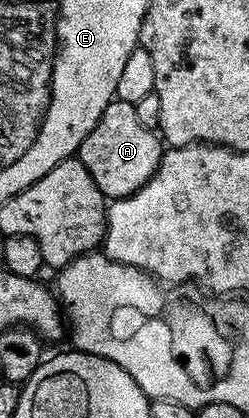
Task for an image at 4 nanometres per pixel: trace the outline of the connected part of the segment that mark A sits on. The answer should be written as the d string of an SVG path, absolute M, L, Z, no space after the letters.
M114 98L103 109L99 121L81 142L79 158L82 165L91 173L95 185L104 193L106 200L122 199L147 185L159 169L163 154L163 143L154 128L139 122L139 113L134 104Z

